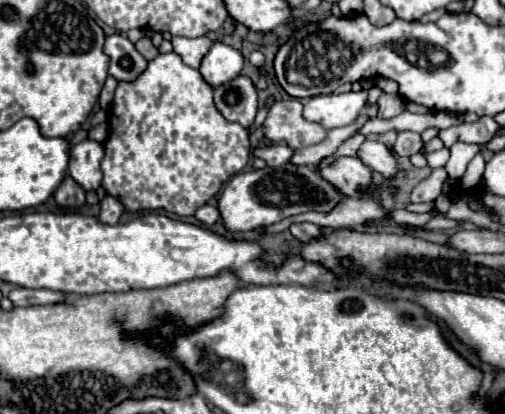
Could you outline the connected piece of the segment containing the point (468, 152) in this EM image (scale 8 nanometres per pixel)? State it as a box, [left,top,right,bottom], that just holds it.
[445,142,481,180]

